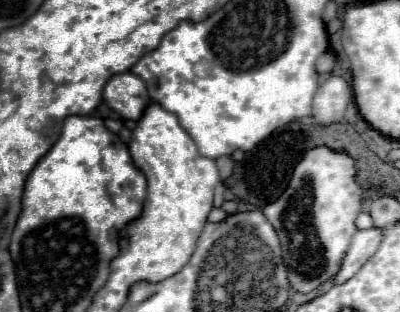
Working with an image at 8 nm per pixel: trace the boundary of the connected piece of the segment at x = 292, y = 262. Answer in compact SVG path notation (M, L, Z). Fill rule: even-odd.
M319 145L303 153L281 197L265 205L263 215L279 235L289 283L299 293L309 293L341 269L351 237L357 233L355 219L365 203L365 189L357 183L355 159L347 151Z

